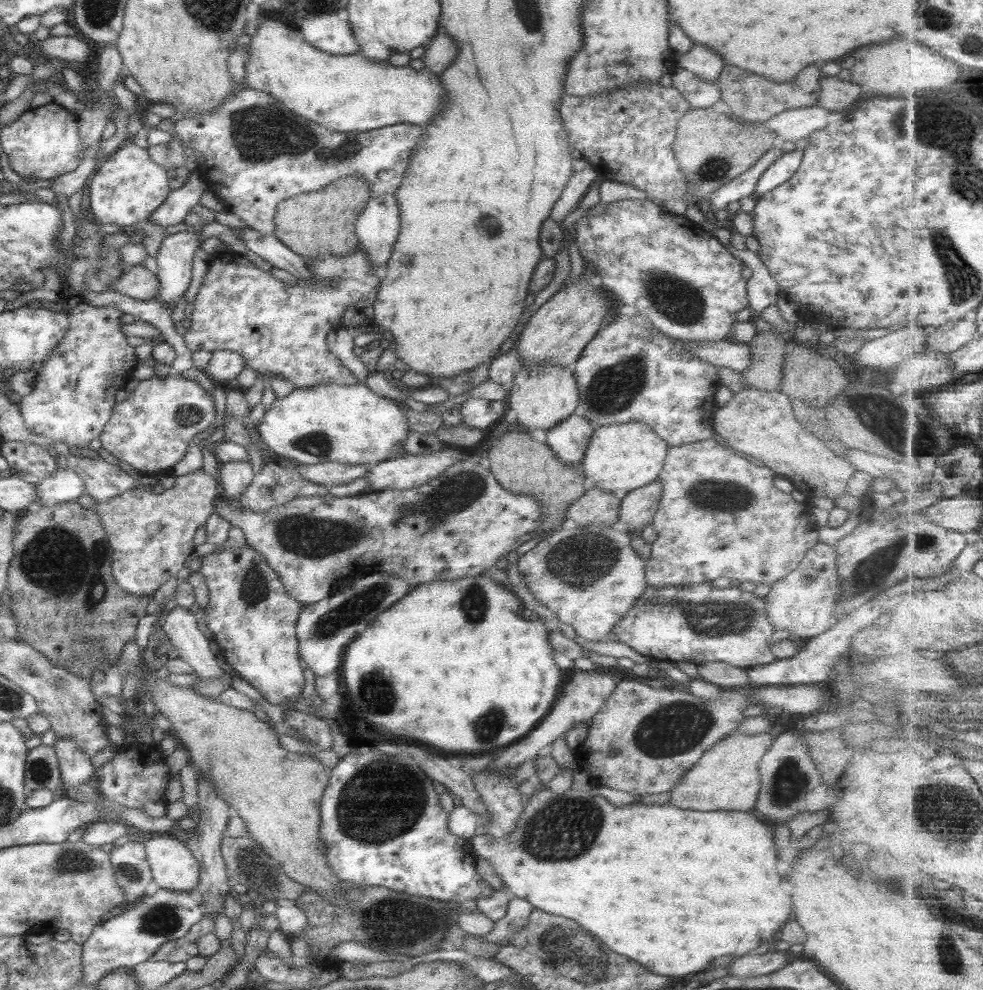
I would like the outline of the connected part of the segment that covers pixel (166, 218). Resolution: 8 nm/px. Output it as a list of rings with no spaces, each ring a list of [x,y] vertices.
[[[191,171],[186,183],[175,190],[170,190],[163,202],[149,215],[147,220],[166,229],[168,226],[183,223],[185,214],[198,203],[205,185],[196,171]]]

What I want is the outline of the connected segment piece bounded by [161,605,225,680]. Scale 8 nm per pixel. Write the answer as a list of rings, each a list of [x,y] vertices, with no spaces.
[[[175,605],[161,624],[172,646],[172,655],[183,660],[201,679],[221,679],[225,674],[217,665],[217,655],[201,621],[188,609]]]

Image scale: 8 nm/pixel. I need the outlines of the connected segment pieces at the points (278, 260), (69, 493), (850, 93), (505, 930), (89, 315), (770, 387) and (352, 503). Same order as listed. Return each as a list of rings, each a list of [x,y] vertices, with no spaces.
[[[250,229],[234,230],[245,248],[268,262],[273,268],[287,272],[296,281],[309,281],[312,274],[305,266],[305,260],[287,249],[274,235],[263,236]]]
[[[56,468],[49,476],[34,483],[37,505],[76,503],[77,498],[84,495],[83,485],[81,479],[70,468]]]
[[[822,76],[818,83],[820,89],[816,105],[829,112],[840,112],[861,93],[861,88],[857,84],[837,80],[837,76]]]
[[[512,897],[506,904],[506,912],[502,918],[493,924],[493,928],[479,939],[488,943],[497,943],[504,940],[517,928],[524,926],[527,917],[534,908],[523,898]]]
[[[82,302],[78,303],[73,309],[68,310],[68,329],[63,337],[63,340],[58,342],[55,350],[51,352],[51,355],[43,361],[43,365],[40,366],[39,370],[36,372],[36,381],[32,390],[25,395],[24,397],[17,399],[17,405],[20,410],[21,418],[23,419],[23,424],[29,432],[37,434],[37,436],[43,436],[43,438],[49,438],[49,440],[62,442],[65,446],[68,446],[69,449],[75,450],[75,448],[87,448],[89,444],[95,438],[101,434],[104,424],[109,420],[109,417],[112,413],[113,405],[115,400],[115,392],[120,388],[130,377],[131,372],[139,365],[137,357],[135,357],[135,352],[133,347],[131,347],[125,335],[121,333],[119,326],[121,326],[121,315],[122,312],[118,311],[114,306],[104,306],[99,308],[93,308],[85,306]]]
[[[773,328],[757,331],[746,343],[749,347],[751,362],[740,373],[745,386],[759,391],[775,391],[782,381],[783,356],[790,341],[780,336]]]
[[[462,460],[448,466],[439,476],[421,486],[407,490],[387,489],[341,498],[330,494],[304,496],[265,512],[251,512],[238,505],[227,505],[223,500],[213,500],[211,506],[215,513],[230,522],[231,527],[243,533],[245,544],[263,557],[264,563],[275,571],[286,593],[303,606],[319,602],[319,599],[337,592],[346,583],[363,576],[373,569],[375,560],[385,570],[385,566],[391,564],[391,556],[393,574],[403,578],[409,589],[424,582],[486,575],[486,570],[497,560],[506,558],[511,550],[535,536],[541,514],[541,506],[532,496],[503,490],[487,469]]]

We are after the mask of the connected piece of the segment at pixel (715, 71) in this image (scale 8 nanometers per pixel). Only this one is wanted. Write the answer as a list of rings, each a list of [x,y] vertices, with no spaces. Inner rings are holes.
[[[693,45],[688,51],[679,55],[676,54],[675,69],[683,69],[698,76],[703,82],[715,83],[721,69],[723,62],[717,54],[713,54],[707,48]]]

